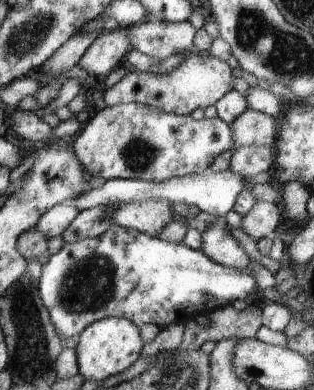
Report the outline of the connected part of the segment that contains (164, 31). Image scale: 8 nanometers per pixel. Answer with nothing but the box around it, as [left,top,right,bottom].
[127,21,195,63]

